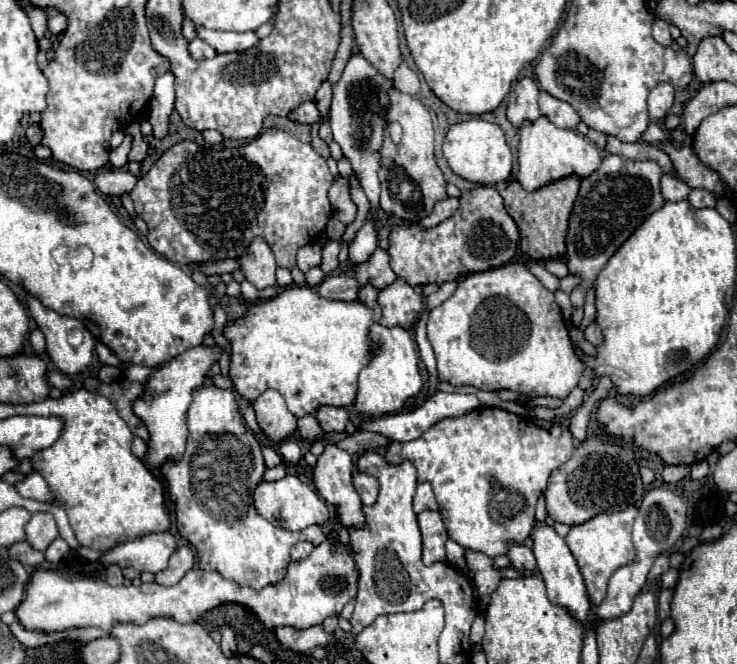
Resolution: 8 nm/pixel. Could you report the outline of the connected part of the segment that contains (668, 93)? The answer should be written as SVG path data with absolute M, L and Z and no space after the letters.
M659 83L657 87L651 89L647 103L649 103L649 117L653 121L659 121L669 113L669 109L673 105L673 93L675 93L675 89L669 83Z

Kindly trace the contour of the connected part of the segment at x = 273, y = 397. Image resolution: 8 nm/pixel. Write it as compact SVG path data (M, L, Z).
M268 389L252 403L257 415L257 423L265 435L277 443L291 437L297 429L297 417L287 409L281 393Z

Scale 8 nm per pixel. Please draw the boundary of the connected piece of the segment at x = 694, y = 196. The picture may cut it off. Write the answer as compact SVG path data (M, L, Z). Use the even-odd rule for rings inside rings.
M693 189L689 193L689 203L695 209L705 209L705 207L715 207L715 195L707 189Z

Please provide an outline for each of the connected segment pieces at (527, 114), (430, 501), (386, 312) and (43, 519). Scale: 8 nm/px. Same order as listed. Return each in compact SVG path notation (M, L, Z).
M521 77L513 91L509 93L507 119L517 127L523 121L535 121L541 115L537 99L539 99L537 83L531 77Z
M419 483L417 485L417 491L415 491L415 497L413 497L413 511L415 513L421 513L425 509L435 511L437 509L437 501L433 497L431 485L429 483Z
M397 279L389 287L381 289L379 305L383 309L381 323L385 327L401 325L405 329L411 329L419 313L423 311L421 295L417 295L415 289L409 287L403 279Z
M35 513L29 519L25 531L27 531L27 543L37 551L45 551L49 543L59 535L51 513Z

